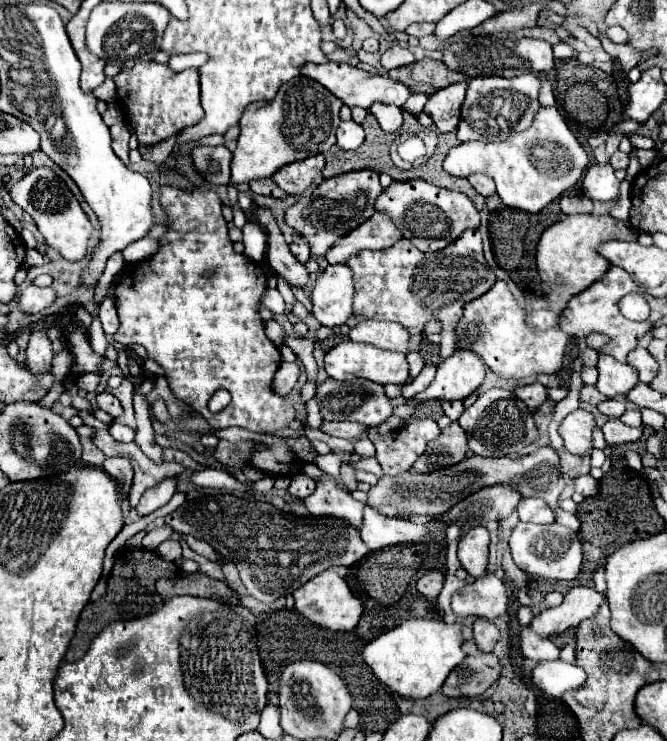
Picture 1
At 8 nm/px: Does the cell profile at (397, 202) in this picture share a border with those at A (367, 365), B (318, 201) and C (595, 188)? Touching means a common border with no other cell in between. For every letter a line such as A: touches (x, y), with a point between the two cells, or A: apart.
A: apart
B: touches (375, 200)
C: apart

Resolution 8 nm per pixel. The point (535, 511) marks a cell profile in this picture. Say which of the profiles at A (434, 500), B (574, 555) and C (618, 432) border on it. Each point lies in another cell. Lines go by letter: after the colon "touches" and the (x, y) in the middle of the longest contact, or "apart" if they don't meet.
A: touches (537, 497)
B: touches (536, 522)
C: apart

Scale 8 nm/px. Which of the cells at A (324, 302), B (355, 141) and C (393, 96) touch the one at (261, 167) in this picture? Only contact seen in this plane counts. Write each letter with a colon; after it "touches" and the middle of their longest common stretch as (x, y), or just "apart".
A: apart
B: touches (336, 132)
C: touches (324, 86)

